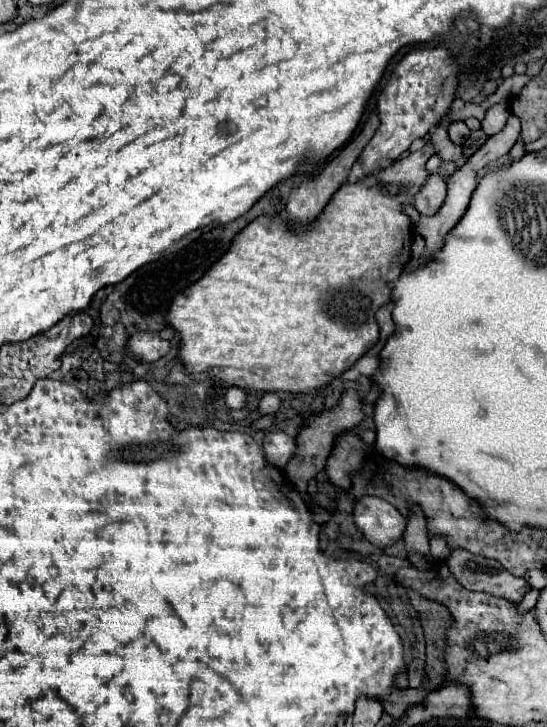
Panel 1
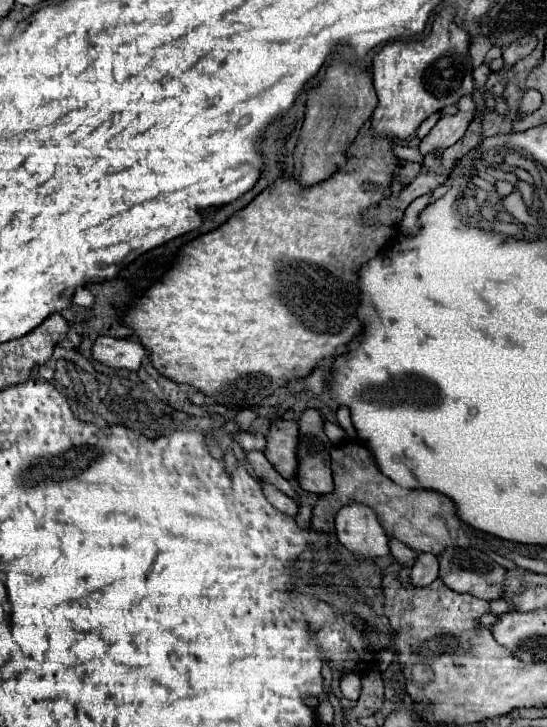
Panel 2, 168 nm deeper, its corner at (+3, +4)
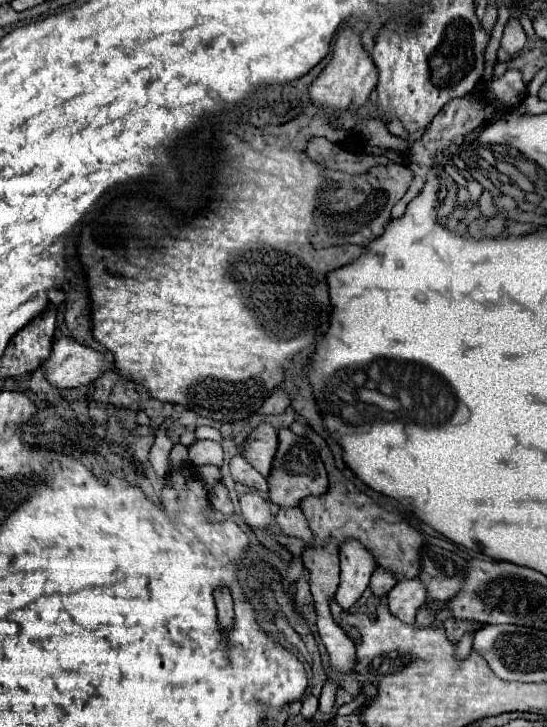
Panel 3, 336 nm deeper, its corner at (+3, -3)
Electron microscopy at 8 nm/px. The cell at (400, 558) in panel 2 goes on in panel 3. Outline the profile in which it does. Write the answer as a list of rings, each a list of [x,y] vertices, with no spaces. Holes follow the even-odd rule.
[[[376,569],[376,573],[372,575],[370,579],[370,589],[376,593],[376,595],[388,595],[388,591],[396,585],[396,577],[392,577],[392,573],[388,573],[388,569]]]

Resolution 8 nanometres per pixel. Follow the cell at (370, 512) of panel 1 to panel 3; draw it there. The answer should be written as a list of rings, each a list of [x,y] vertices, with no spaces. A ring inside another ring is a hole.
[[[344,541],[340,545],[340,587],[336,591],[336,603],[348,611],[358,597],[364,593],[364,589],[370,583],[370,577],[376,569],[376,559],[368,549],[360,547],[360,541]]]

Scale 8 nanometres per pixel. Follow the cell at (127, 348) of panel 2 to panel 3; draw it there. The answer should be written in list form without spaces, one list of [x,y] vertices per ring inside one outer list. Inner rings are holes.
[[[62,337],[56,339],[52,345],[52,353],[48,357],[48,361],[44,361],[46,367],[46,377],[52,385],[56,387],[80,387],[80,385],[88,385],[94,383],[96,379],[100,379],[106,371],[114,371],[114,363],[106,361],[104,355],[92,347],[84,347],[80,343],[76,343],[74,339]]]

